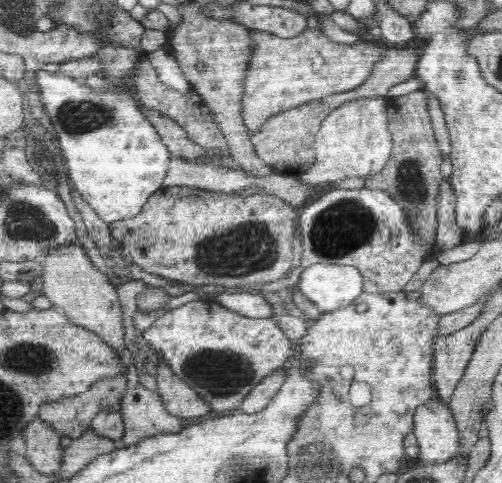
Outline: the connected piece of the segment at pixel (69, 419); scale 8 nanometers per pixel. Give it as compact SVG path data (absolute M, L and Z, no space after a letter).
M125 374L115 376L114 378L103 378L97 380L83 393L43 403L43 405L39 407L37 417L51 424L51 426L55 428L55 431L59 432L62 436L77 439L81 437L85 431L90 429L92 419L99 412L120 411L121 401L126 389L127 376L125 376Z

